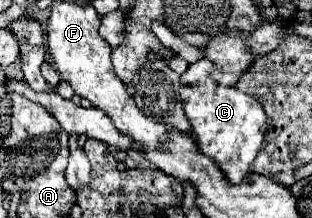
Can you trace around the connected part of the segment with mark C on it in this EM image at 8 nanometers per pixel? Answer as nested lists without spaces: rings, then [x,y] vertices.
[[[204,58],[190,64],[180,76],[180,98],[198,152],[212,158],[230,184],[238,184],[250,172],[250,164],[262,148],[266,134],[266,114],[256,98],[240,92],[238,88],[218,86],[210,76],[212,68],[214,64]]]

